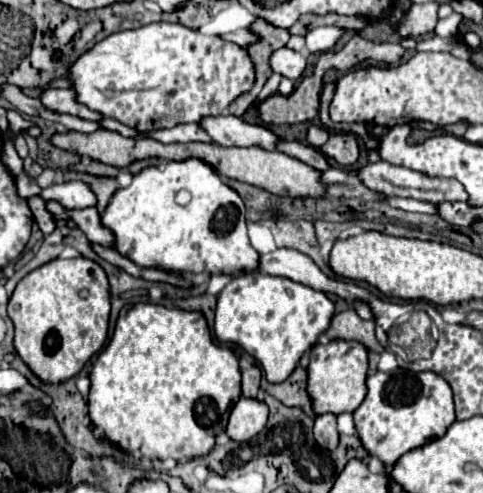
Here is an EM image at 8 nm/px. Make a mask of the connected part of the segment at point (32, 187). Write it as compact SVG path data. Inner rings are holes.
M22 173L22 175L16 177L16 185L18 185L20 197L26 197L26 199L32 197L32 195L38 195L42 191L40 185L36 183L36 179L30 177L30 175L26 175L26 173Z

